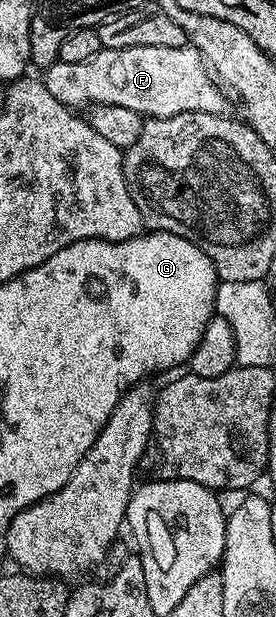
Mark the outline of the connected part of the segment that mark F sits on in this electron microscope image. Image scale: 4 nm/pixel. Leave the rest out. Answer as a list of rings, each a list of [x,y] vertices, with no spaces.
[[[192,45],[180,48],[148,48],[147,46],[133,46],[132,48],[116,48],[115,50],[101,50],[96,56],[88,60],[79,60],[76,64],[67,62],[53,62],[45,67],[44,81],[48,92],[56,96],[66,106],[71,108],[89,108],[95,104],[100,106],[119,106],[128,108],[132,112],[146,118],[167,118],[176,116],[180,112],[208,112],[209,114],[225,115],[227,95],[212,77],[211,71],[202,60],[202,53]]]

